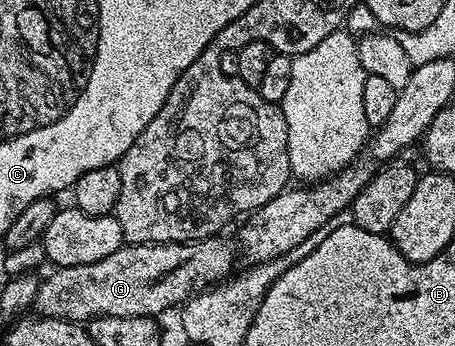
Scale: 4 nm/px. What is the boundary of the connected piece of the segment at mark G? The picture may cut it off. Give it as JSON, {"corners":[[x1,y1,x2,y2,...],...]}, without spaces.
{"corners":[[224,237,204,238,202,242,172,242,171,244,155,244,154,246,134,246,126,244,120,246,111,256,103,256,103,260,95,260,95,264,79,264,78,266,63,266,54,269,54,274,44,275,41,287,37,293,35,310,42,318,65,318,68,322,88,323,94,318,103,318,105,316,161,316,164,310,180,307,189,301,195,292,204,291,222,280,228,279,231,272,229,269,233,266,233,250,224,242]]}

